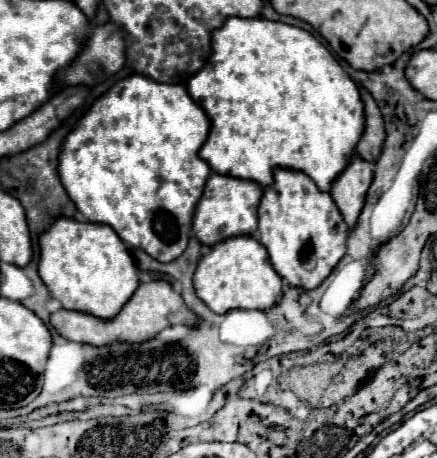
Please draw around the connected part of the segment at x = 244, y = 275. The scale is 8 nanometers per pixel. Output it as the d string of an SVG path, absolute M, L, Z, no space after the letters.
M238 235L212 245L208 253L200 257L194 273L194 289L196 295L214 313L226 313L230 309L270 309L276 303L276 297L282 293L282 277L272 269L268 261L268 251L264 249L262 243L258 243L252 235Z

